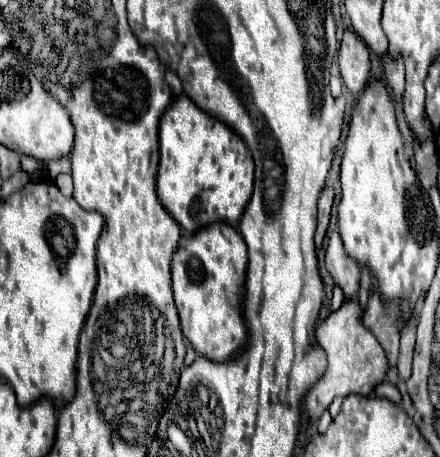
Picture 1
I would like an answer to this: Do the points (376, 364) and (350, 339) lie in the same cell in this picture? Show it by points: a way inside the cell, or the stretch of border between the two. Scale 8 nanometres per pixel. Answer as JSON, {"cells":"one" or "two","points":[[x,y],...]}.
{"cells":"one","points":[[355,350]]}

